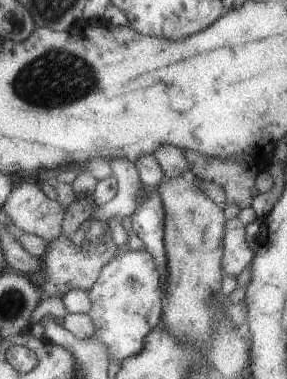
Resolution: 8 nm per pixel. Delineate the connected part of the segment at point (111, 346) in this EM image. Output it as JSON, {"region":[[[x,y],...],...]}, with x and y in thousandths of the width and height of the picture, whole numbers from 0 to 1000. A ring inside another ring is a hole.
{"region":[[[449,660],[401,673],[352,707],[307,768],[317,815],[300,828],[328,858],[324,887],[373,913],[380,950],[401,945],[418,955],[498,921],[509,881],[561,842],[564,763],[554,741],[537,683],[505,660]]]}

